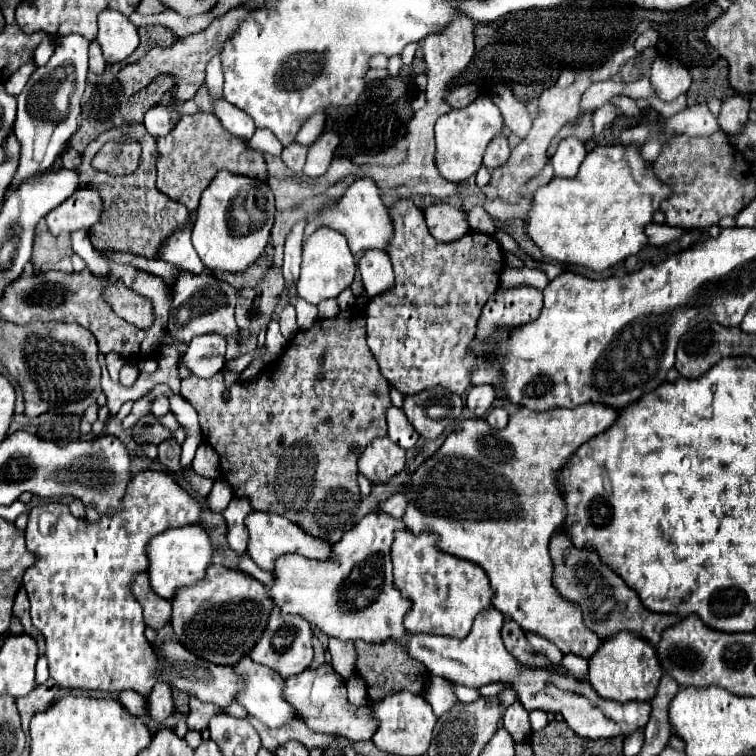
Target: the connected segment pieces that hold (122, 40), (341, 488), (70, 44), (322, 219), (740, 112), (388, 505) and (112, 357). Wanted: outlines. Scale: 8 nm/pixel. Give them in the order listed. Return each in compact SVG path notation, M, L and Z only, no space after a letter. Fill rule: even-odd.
M103 11L99 15L99 33L95 39L101 49L103 57L109 65L125 61L135 47L139 45L139 35L135 25L117 11Z
M351 307L333 319L319 319L311 329L299 331L289 341L279 363L267 367L263 377L245 385L233 385L229 401L223 399L221 373L211 379L199 379L195 375L183 379L181 395L197 409L203 437L221 455L223 477L233 487L235 497L247 497L253 509L287 517L309 535L337 543L353 527L359 507L357 459L375 437L387 437L385 411L391 401L381 401L381 394L389 394L389 387L365 343L365 315L361 309Z
M71 33L57 39L55 53L45 67L35 69L29 83L17 97L15 135L21 141L21 163L13 177L9 191L17 189L33 173L41 173L53 165L57 155L67 147L69 137L79 127L79 101L85 91L85 75L89 71L89 41L79 33Z
M359 177L341 197L341 201L331 207L325 209L315 221L307 223L305 227L305 235L309 237L317 227L327 225L339 233L343 233L349 241L349 249L353 253L365 253L369 249L379 249L379 251L387 251L389 239L393 239L393 219L389 217L389 209L383 205L381 195L379 195L379 187L371 177Z
M735 95L723 101L721 107L721 115L719 115L719 125L723 131L727 133L735 133L737 125L741 125L741 121L749 119L749 111L751 111L751 103L747 97Z
M395 493L379 509L393 515L393 517L401 517L403 511L407 509L407 495L405 493Z
M108 353L105 355L105 361L107 365L107 369L110 375L110 378L119 383L119 373L123 365L125 364L125 360L119 353Z

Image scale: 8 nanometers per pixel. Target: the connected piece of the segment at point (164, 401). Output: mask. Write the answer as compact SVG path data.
M159 395L155 401L153 401L153 407L151 407L151 413L161 417L165 413L169 413L169 397L167 395Z

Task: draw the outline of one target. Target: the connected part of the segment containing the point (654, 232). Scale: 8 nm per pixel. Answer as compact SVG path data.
M651 223L649 229L647 229L647 235L649 235L649 243L655 245L655 247L663 247L667 243L673 243L677 239L681 239L687 231L681 229L681 227L671 227L671 225L657 225L657 223Z

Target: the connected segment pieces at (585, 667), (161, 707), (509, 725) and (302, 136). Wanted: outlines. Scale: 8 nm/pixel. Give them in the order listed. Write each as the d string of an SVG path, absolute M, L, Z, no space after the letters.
M567 653L561 659L561 667L567 669L569 675L573 675L577 681L583 681L589 673L589 659L585 657L577 657L575 653Z
M157 683L151 695L147 697L147 707L149 707L149 717L153 717L155 721L163 721L165 717L169 717L175 709L173 689L165 683Z
M515 701L513 705L507 707L503 721L505 721L505 723L503 723L505 729L511 733L511 737L513 737L517 743L525 741L525 737L531 733L529 711L525 711L519 701Z
M317 111L317 113L301 127L301 131L299 131L299 135L295 137L295 141L303 143L303 145L311 145L311 143L319 137L323 123L325 123L325 111Z

